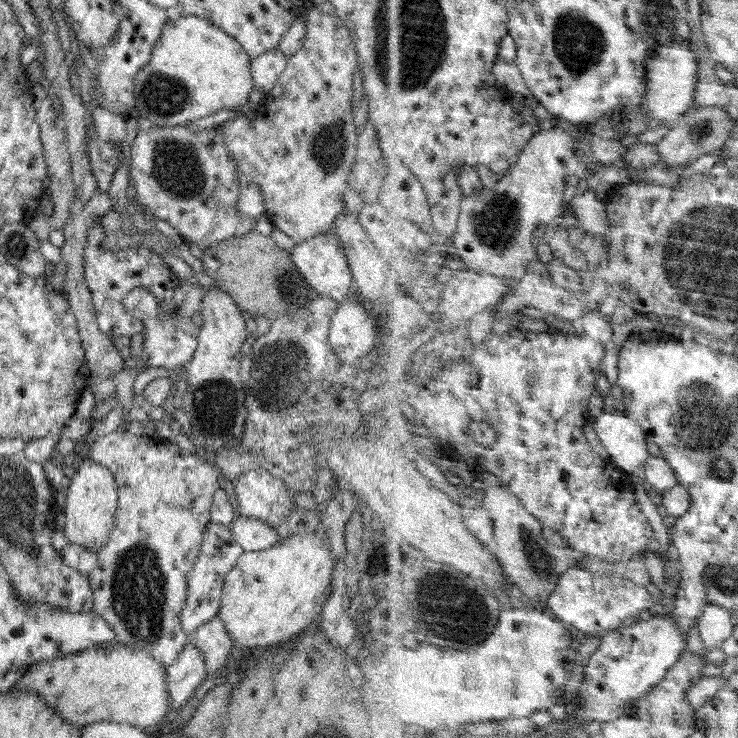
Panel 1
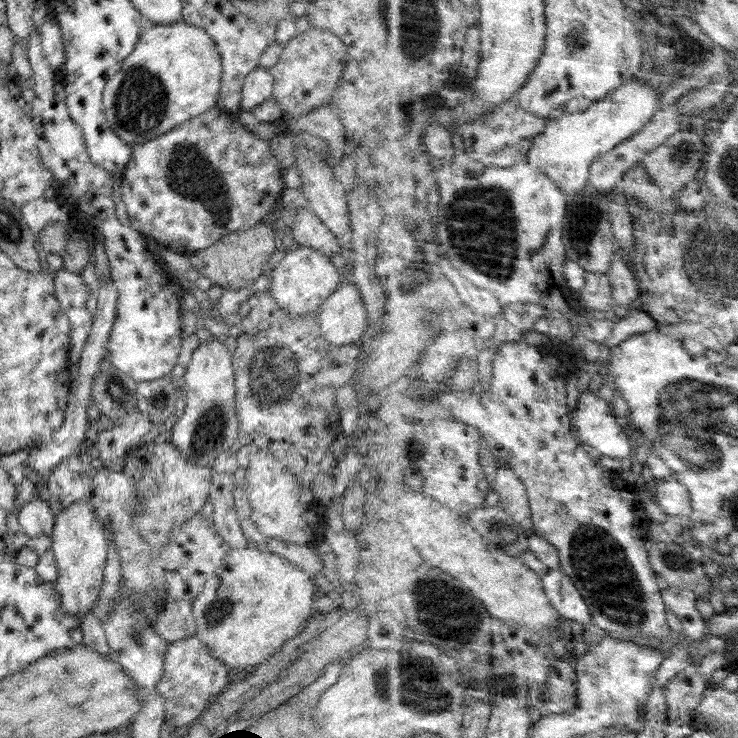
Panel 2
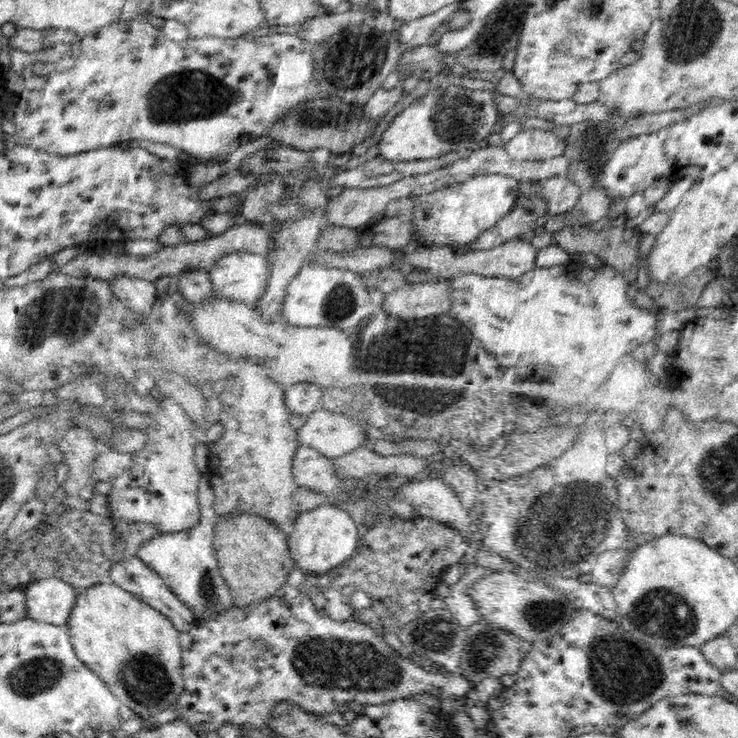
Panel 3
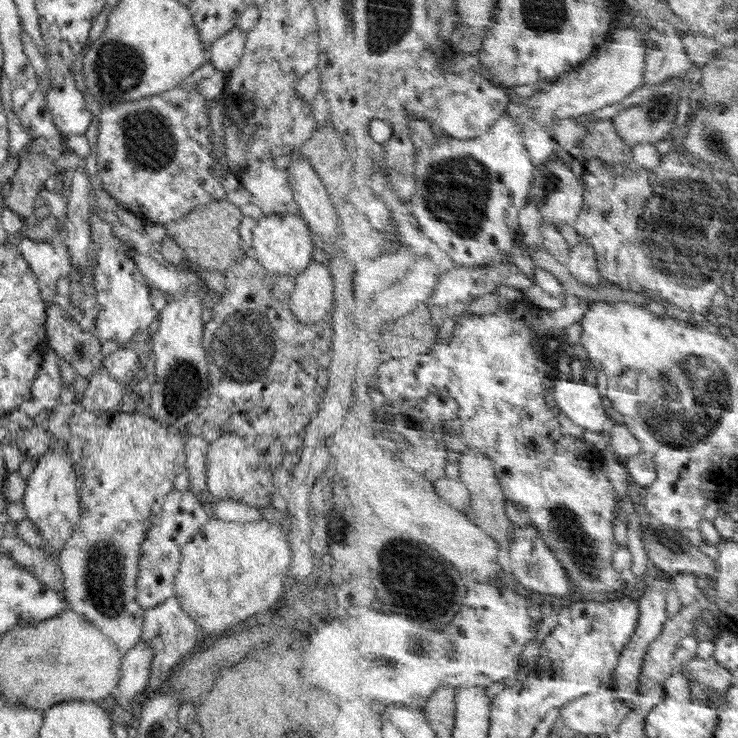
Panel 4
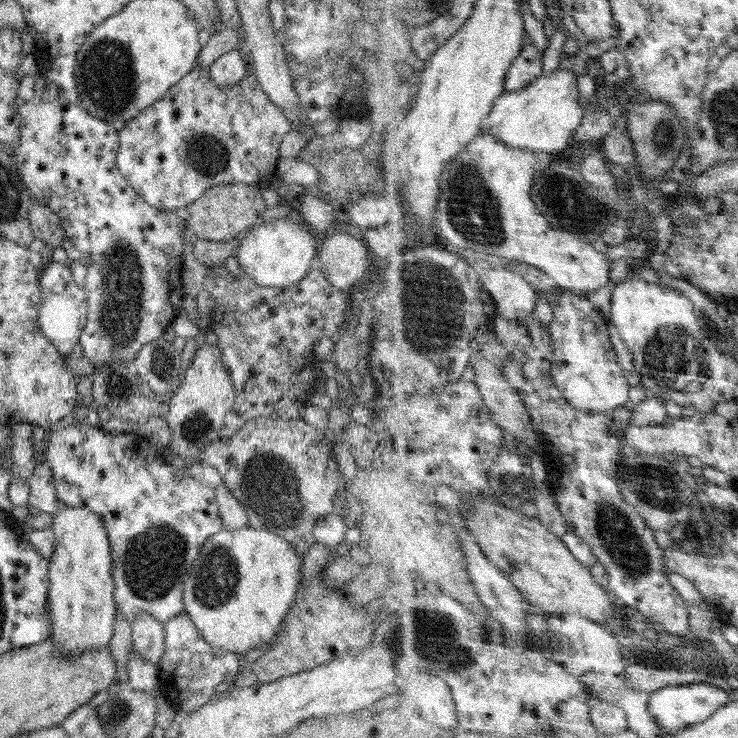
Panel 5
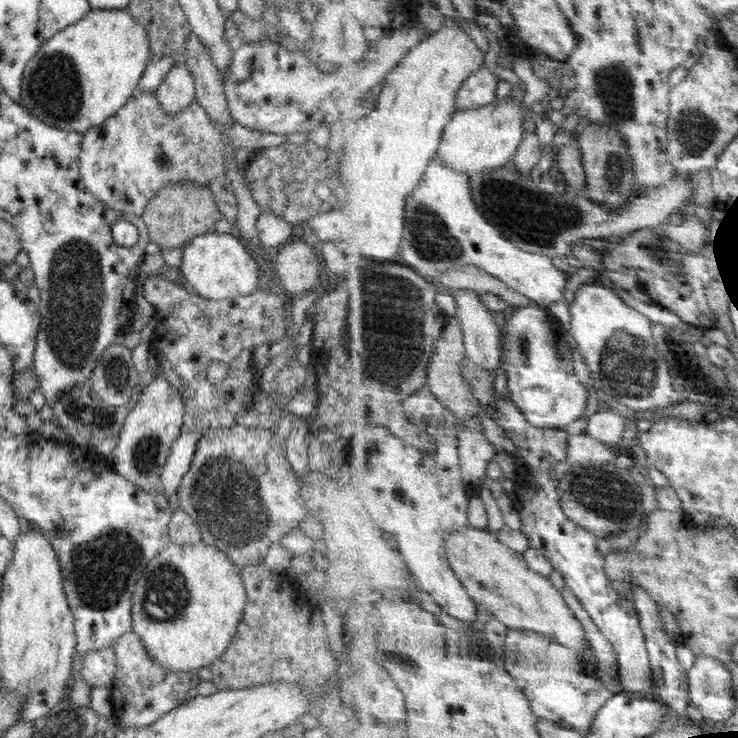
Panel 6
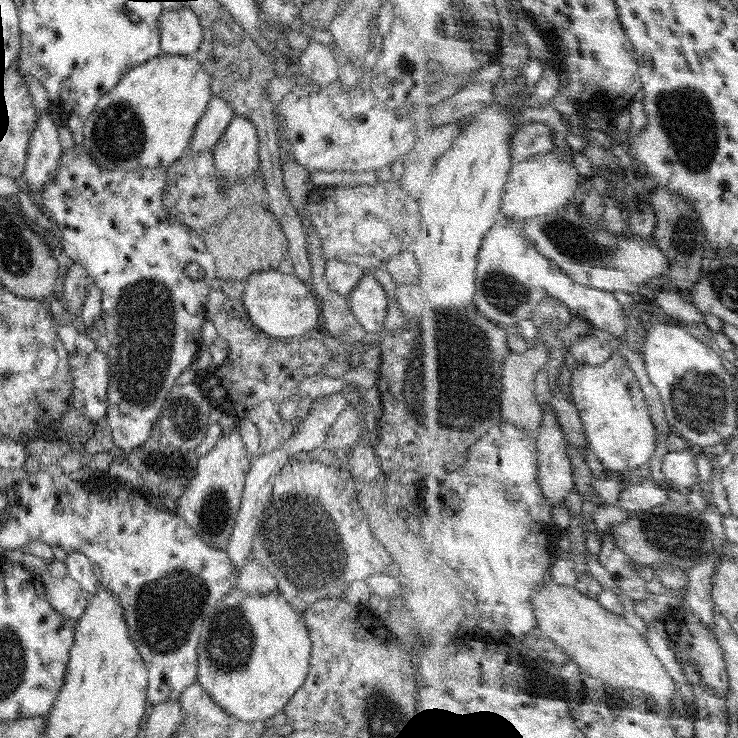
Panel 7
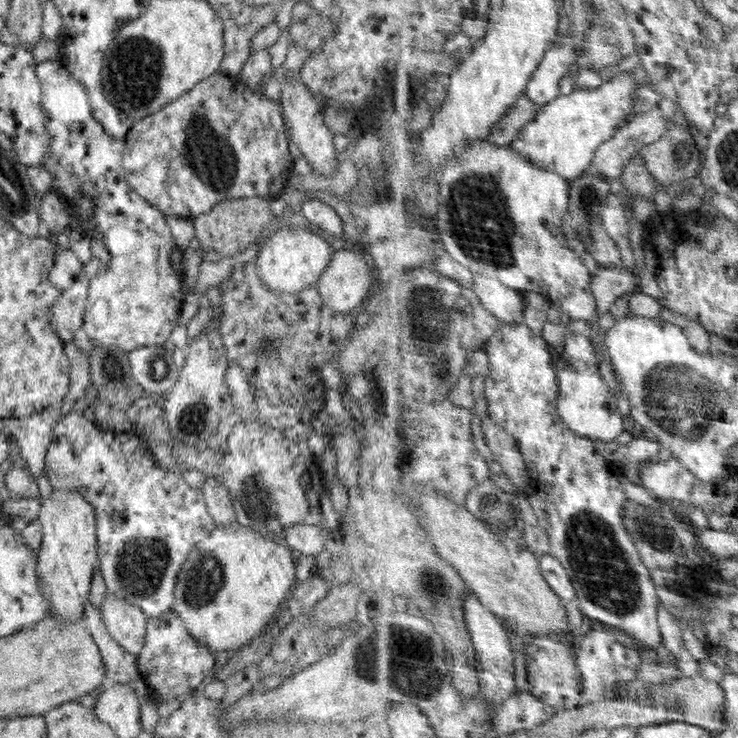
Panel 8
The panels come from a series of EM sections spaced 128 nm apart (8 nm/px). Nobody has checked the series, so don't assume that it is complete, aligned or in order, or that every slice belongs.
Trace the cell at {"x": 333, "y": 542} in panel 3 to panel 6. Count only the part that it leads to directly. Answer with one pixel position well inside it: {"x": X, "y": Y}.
{"x": 217, "y": 264}

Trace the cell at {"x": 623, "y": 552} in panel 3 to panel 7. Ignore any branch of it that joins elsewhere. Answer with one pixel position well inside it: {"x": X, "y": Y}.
{"x": 255, "y": 579}

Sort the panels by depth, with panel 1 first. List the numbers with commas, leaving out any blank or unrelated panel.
1, 4, 2, 8, 5, 6, 7, 3

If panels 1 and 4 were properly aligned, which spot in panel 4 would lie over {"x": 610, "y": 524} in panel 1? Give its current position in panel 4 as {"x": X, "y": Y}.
{"x": 578, "y": 494}

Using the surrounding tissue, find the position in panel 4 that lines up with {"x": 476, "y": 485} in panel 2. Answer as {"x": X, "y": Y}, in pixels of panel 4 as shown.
{"x": 444, "y": 455}

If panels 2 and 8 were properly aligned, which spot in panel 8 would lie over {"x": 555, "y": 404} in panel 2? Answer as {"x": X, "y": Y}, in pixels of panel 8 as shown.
{"x": 553, "y": 385}

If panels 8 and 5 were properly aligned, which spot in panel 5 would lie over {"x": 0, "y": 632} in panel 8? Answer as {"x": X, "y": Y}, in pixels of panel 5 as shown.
{"x": 23, "y": 639}

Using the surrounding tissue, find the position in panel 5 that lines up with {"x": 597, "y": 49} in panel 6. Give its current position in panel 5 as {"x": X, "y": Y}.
{"x": 636, "y": 37}

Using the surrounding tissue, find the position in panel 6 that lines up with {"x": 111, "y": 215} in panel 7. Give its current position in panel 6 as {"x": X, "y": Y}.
{"x": 37, "y": 175}

